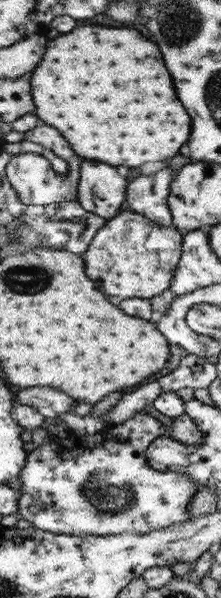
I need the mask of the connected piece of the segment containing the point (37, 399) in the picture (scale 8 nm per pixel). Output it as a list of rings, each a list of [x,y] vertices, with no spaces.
[[[35,386],[22,389],[18,394],[18,403],[39,409],[50,421],[55,421],[62,414],[71,412],[75,404],[79,404],[69,394],[49,388],[49,386]]]

